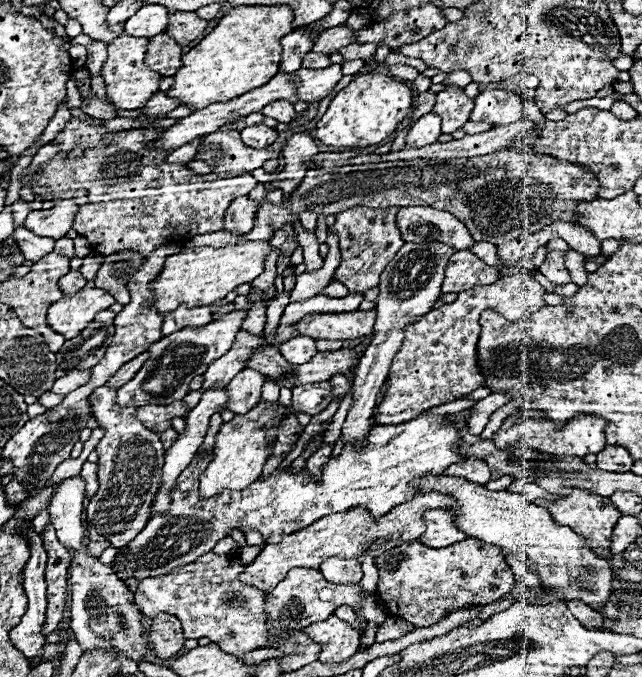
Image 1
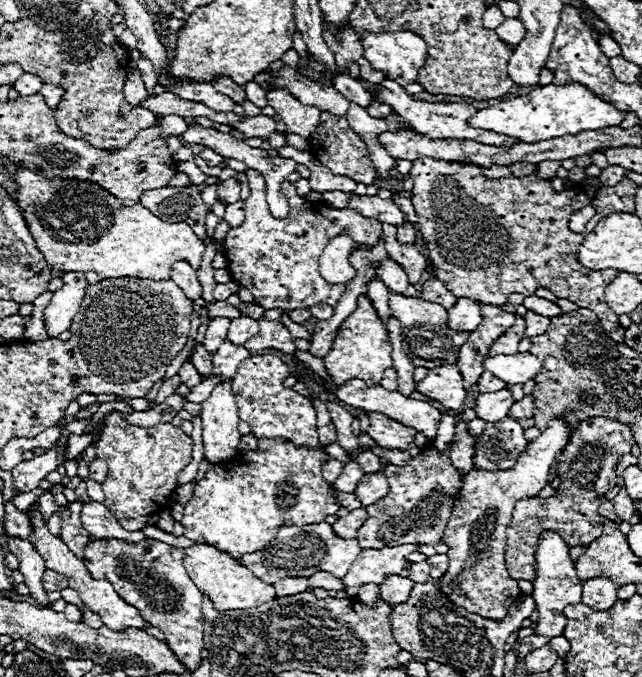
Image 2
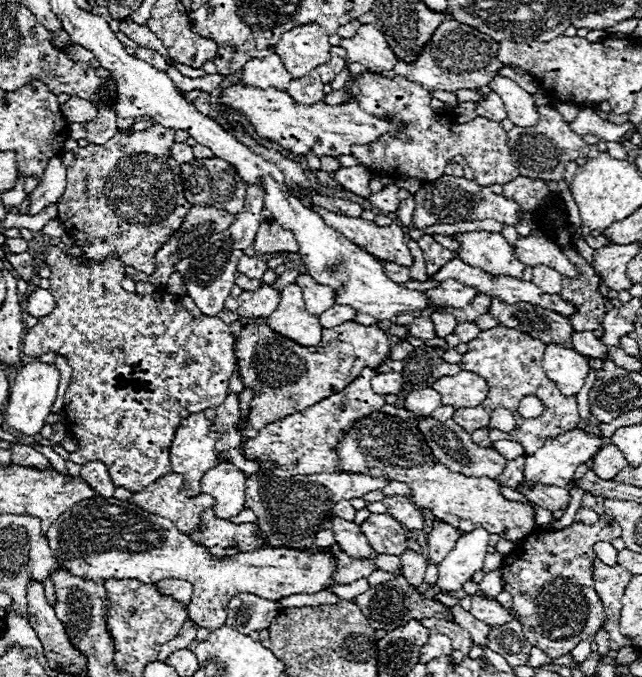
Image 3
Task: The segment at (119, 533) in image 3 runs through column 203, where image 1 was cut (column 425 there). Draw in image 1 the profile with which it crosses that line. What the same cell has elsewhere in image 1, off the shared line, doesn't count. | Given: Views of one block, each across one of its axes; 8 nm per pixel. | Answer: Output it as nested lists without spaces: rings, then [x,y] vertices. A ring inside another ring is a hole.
[[[466,538],[464,542],[458,542],[454,546],[446,546],[446,548],[428,548],[424,544],[420,544],[418,540],[412,542],[402,542],[400,546],[386,550],[384,554],[380,554],[376,558],[376,566],[378,566],[378,596],[380,600],[388,606],[388,612],[392,616],[400,616],[404,620],[408,620],[410,624],[418,626],[418,628],[426,628],[432,624],[438,624],[440,620],[446,618],[448,608],[460,608],[460,606],[468,606],[468,604],[490,604],[500,600],[502,596],[506,596],[512,586],[514,586],[514,574],[504,558],[504,554],[500,552],[500,548],[486,544],[486,542],[478,542],[476,538]]]

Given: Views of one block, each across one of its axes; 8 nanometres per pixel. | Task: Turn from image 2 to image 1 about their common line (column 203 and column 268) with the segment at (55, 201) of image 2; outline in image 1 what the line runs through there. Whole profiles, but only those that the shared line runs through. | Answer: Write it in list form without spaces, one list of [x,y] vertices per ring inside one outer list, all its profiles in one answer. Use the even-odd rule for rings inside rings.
[[[244,240],[238,244],[228,244],[222,248],[202,246],[202,248],[186,248],[178,254],[166,258],[164,270],[150,284],[156,290],[154,308],[158,312],[170,312],[180,304],[188,306],[210,306],[216,300],[222,300],[228,292],[232,292],[240,284],[254,282],[266,264],[266,256],[274,250],[270,242],[262,240]]]

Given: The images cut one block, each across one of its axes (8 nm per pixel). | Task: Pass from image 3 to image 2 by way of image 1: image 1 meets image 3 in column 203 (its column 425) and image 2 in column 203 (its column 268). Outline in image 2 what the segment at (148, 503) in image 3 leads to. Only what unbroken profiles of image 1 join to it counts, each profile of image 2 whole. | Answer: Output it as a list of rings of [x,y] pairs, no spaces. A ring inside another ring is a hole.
[[[194,544],[194,546],[184,548],[184,566],[190,578],[194,580],[194,584],[204,594],[212,596],[216,610],[244,610],[244,608],[266,604],[276,598],[274,586],[256,578],[246,566],[242,566],[240,558],[232,558],[230,554],[220,552],[218,548],[210,544]]]

